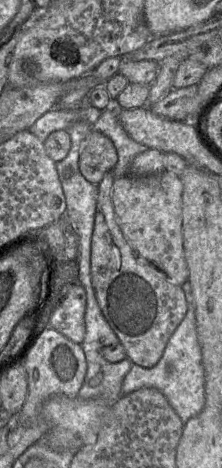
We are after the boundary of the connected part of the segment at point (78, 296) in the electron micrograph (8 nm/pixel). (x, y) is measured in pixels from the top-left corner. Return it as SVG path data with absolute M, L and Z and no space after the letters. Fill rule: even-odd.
M75 282L53 311L49 327L55 329L71 341L82 344L85 336L86 292Z

